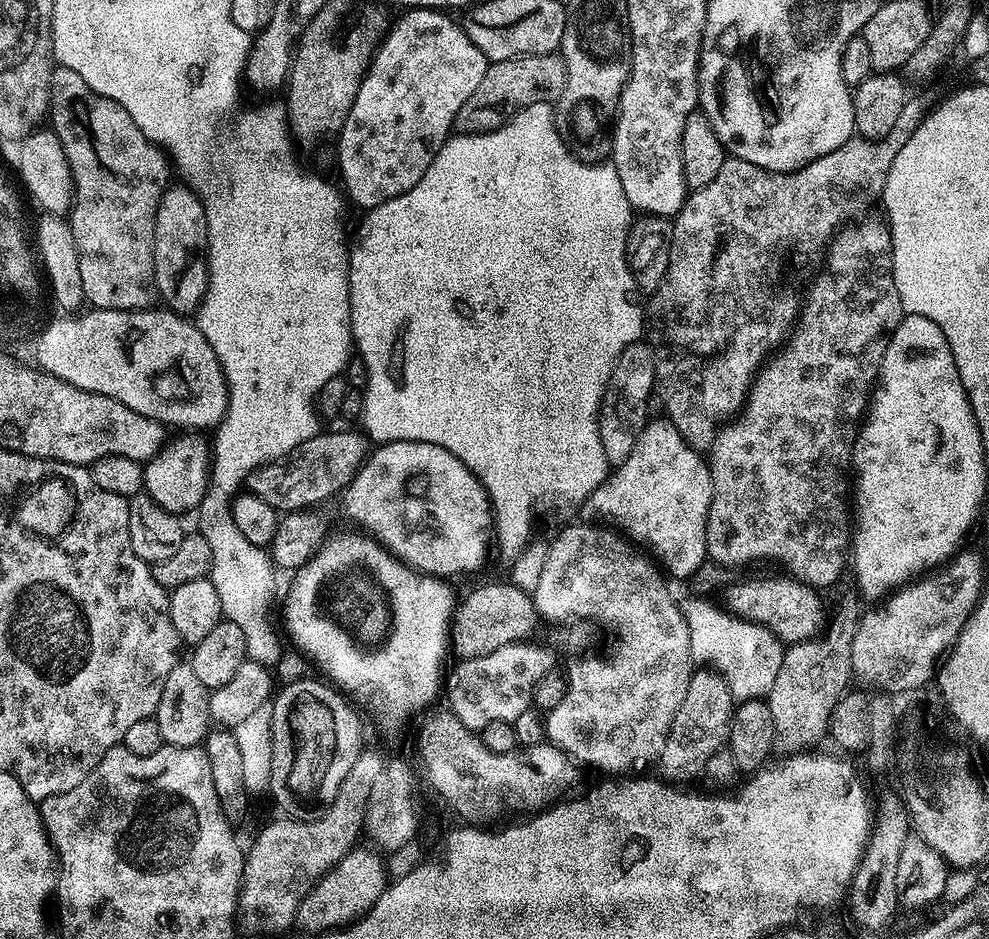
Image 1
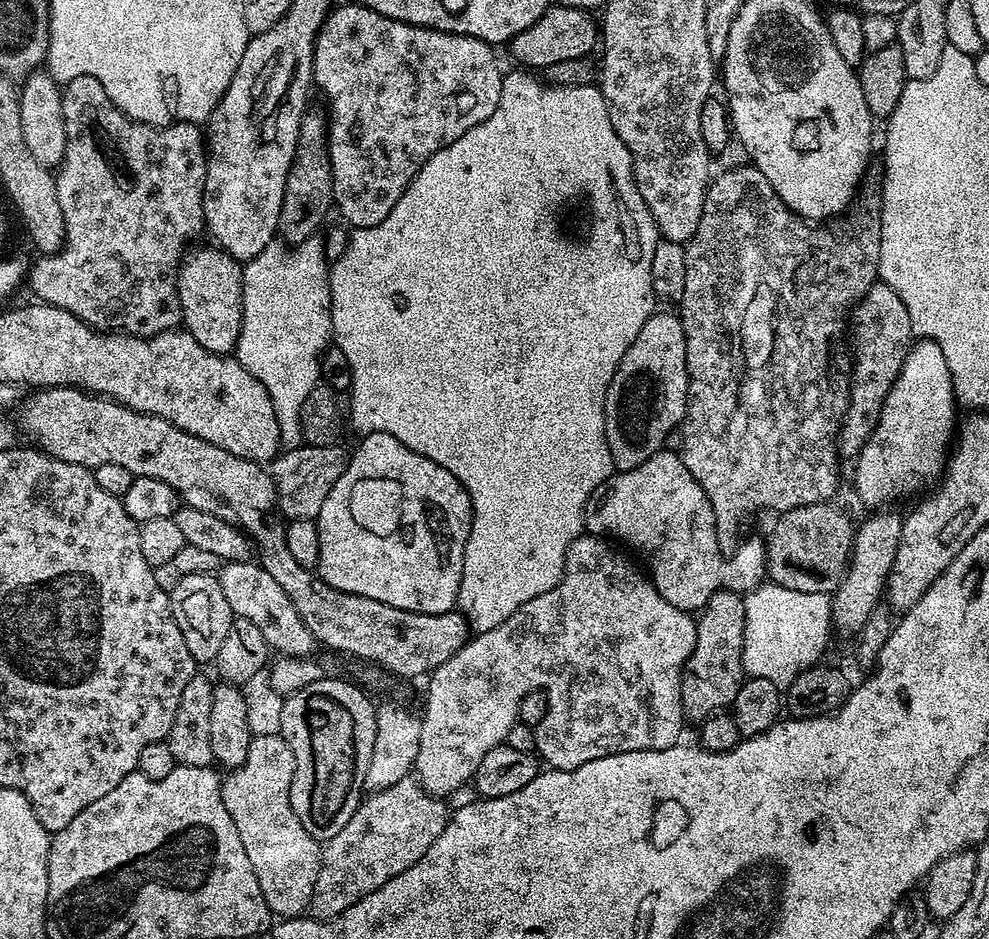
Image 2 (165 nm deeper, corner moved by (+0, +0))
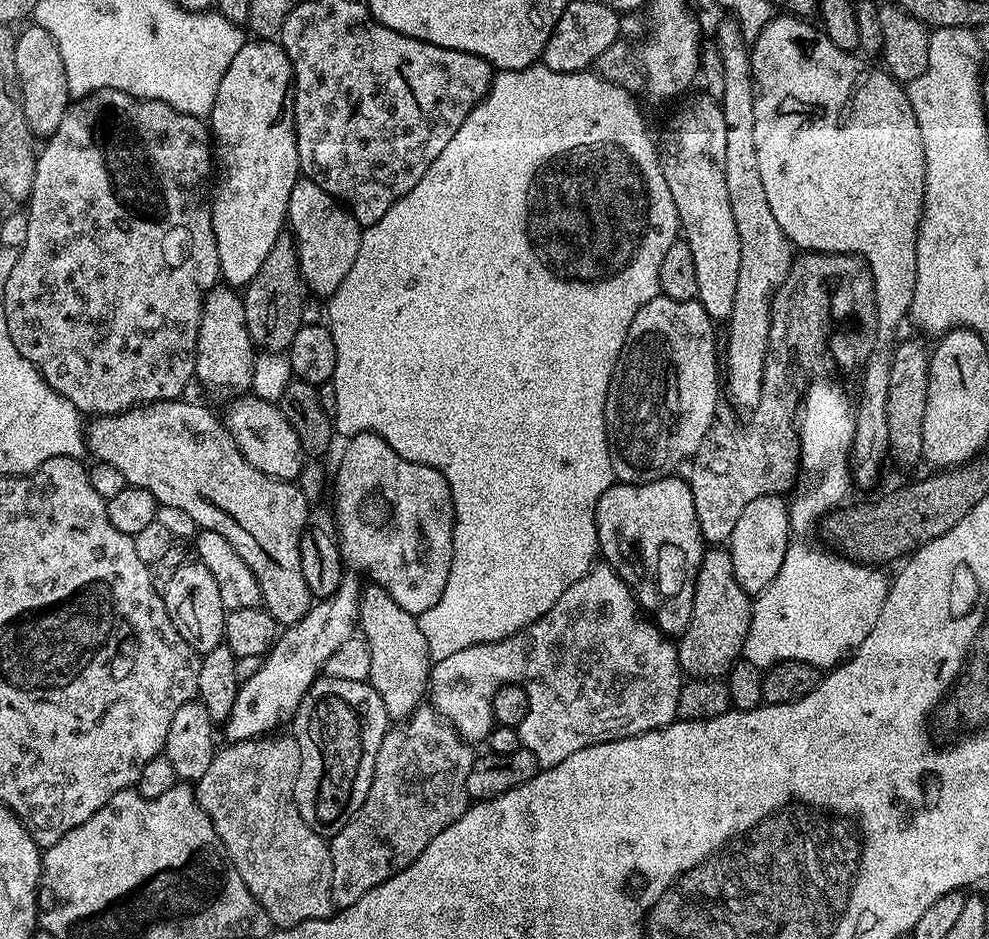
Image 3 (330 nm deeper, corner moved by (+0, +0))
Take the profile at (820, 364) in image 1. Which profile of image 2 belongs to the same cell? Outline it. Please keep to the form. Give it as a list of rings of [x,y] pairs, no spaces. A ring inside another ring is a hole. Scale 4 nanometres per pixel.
[[[883,282],[872,284],[859,304],[853,307],[850,313],[850,332],[851,328],[856,361],[852,364],[852,384],[847,385],[848,408],[844,412],[838,437],[839,451],[849,458],[855,457],[860,447],[872,437],[886,402],[886,394],[890,394],[890,386],[894,386],[908,349],[914,343],[910,314],[906,314],[902,298],[898,298],[898,294],[894,294],[894,290],[890,290],[890,286]]]

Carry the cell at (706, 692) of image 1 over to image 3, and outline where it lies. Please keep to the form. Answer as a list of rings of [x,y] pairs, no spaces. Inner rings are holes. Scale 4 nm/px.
[[[724,546],[709,547],[696,575],[690,622],[678,640],[681,669],[697,680],[727,677],[737,660],[741,659],[752,621],[752,606],[749,594],[744,592],[734,576],[729,549]]]

